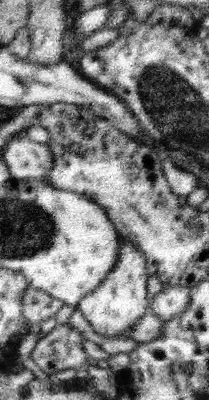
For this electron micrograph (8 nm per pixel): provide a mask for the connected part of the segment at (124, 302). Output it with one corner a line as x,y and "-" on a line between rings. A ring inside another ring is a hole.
121,238
121,254
117,265
106,276
101,284
84,296
77,304
78,308
89,322
92,329
108,337
124,338
130,328
148,311
147,299
147,278
145,258
133,244
129,244
129,239

